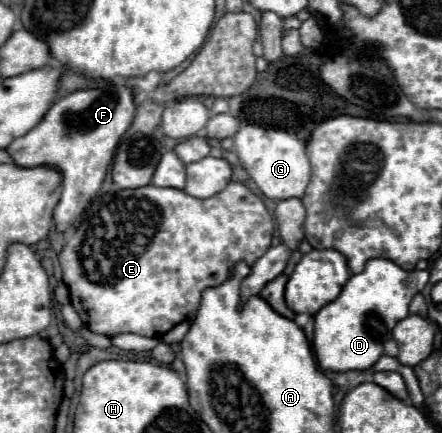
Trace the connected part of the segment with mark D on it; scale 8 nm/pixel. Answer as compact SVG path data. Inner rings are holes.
M370 259L362 273L350 277L350 281L344 285L342 293L338 295L338 299L324 305L314 315L314 341L312 341L312 347L314 347L314 355L321 370L345 372L358 369L358 371L366 371L382 357L384 343L390 341L396 321L408 317L408 305L410 305L410 299L416 293L416 291L412 291L408 287L406 277L408 277L408 273L404 269L400 269L398 265L394 265L392 261Z

